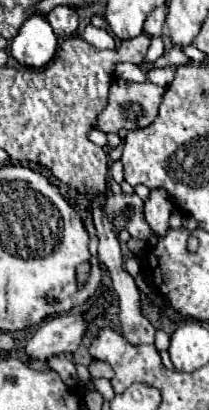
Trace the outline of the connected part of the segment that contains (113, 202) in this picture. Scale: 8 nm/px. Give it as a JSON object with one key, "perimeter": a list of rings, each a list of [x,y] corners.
{"perimeter":[[[120,193],[120,195],[110,195],[106,197],[106,213],[116,229],[126,229],[134,239],[148,241],[152,235],[150,225],[144,219],[142,213],[144,201],[132,193]]]}

